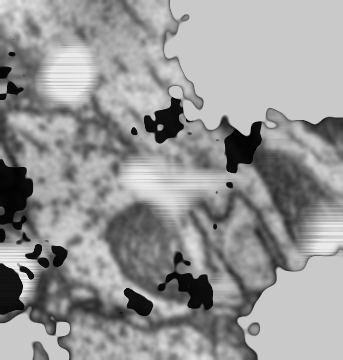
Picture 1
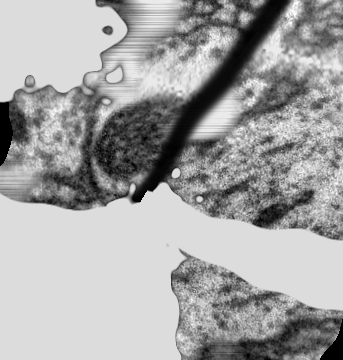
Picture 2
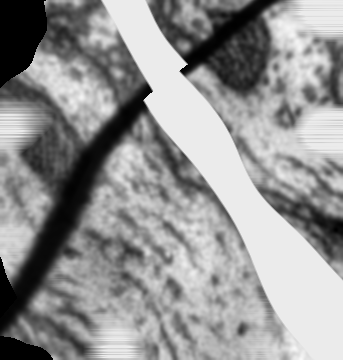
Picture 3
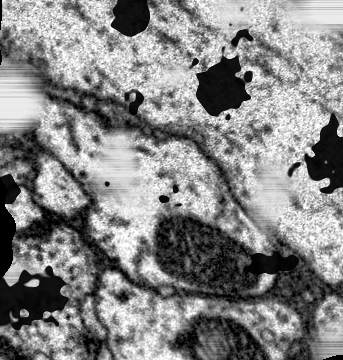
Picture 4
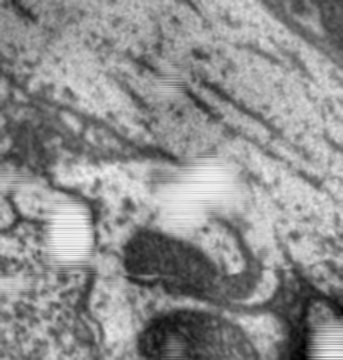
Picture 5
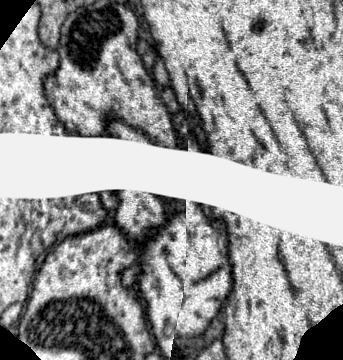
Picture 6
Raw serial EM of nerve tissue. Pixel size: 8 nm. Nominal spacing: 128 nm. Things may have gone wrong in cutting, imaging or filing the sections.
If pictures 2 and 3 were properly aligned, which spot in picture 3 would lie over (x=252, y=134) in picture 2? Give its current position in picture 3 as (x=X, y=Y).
(x=207, y=214)

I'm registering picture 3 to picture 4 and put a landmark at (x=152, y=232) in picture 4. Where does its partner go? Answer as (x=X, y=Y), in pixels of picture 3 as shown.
(x=266, y=60)

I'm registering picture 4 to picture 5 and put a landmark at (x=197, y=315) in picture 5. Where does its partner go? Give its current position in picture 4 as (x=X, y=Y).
(x=204, y=313)

